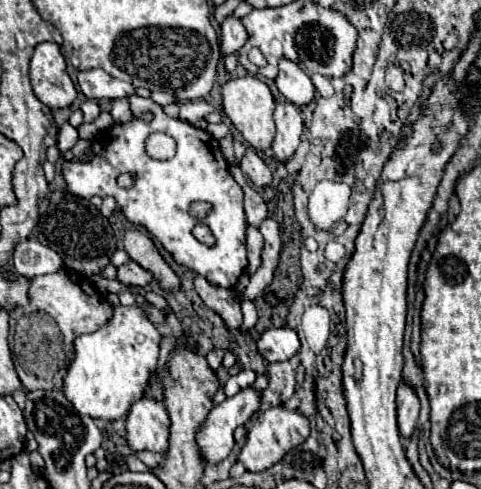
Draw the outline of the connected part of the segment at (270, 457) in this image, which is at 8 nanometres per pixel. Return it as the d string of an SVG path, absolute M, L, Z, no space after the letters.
M283 405L271 407L267 411L259 413L253 427L249 429L247 443L239 453L239 461L247 467L247 471L253 471L253 473L265 471L265 469L273 467L275 463L279 463L287 451L301 445L307 437L309 437L309 419L303 413L289 411Z

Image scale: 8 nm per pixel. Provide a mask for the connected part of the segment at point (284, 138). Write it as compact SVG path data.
M277 103L275 125L277 125L277 135L273 141L273 159L285 163L295 155L301 141L301 131L303 131L301 111L293 103Z

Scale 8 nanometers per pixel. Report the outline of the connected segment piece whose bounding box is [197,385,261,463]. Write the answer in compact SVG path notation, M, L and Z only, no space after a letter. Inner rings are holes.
M245 387L237 395L227 397L221 405L213 407L207 423L199 429L197 443L203 451L203 459L217 463L229 455L233 449L233 429L245 425L261 405L261 391L255 387Z

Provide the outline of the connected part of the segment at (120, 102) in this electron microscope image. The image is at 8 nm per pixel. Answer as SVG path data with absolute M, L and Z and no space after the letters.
M115 99L113 101L113 109L111 109L111 117L115 123L129 123L133 121L133 113L129 109L129 101L127 99Z

